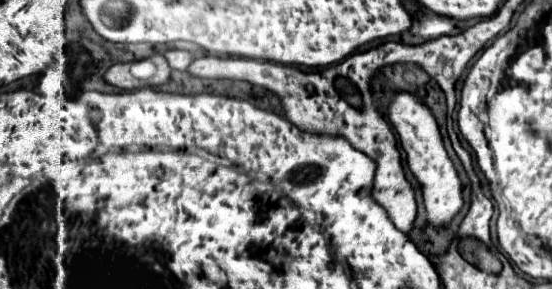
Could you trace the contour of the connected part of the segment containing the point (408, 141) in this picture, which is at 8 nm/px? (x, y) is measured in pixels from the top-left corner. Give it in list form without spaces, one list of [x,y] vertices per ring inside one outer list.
[[[395,93],[393,101],[389,105],[389,121],[393,123],[395,131],[399,133],[399,143],[407,154],[410,171],[423,185],[423,197],[425,197],[429,223],[433,223],[433,225],[449,223],[463,207],[461,181],[443,147],[435,117],[431,115],[429,107],[419,101],[419,97],[415,97],[411,93]]]

